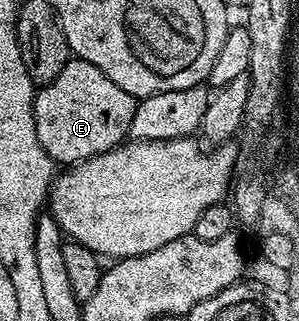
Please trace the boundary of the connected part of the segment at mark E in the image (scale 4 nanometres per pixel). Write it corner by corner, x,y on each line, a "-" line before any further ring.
71,57
68,65
60,69
56,81
37,88
34,97
36,137
40,137
44,153
48,153
55,164
73,165
111,151
123,142
130,134
137,108
134,96
124,93
116,81
108,81
96,65

